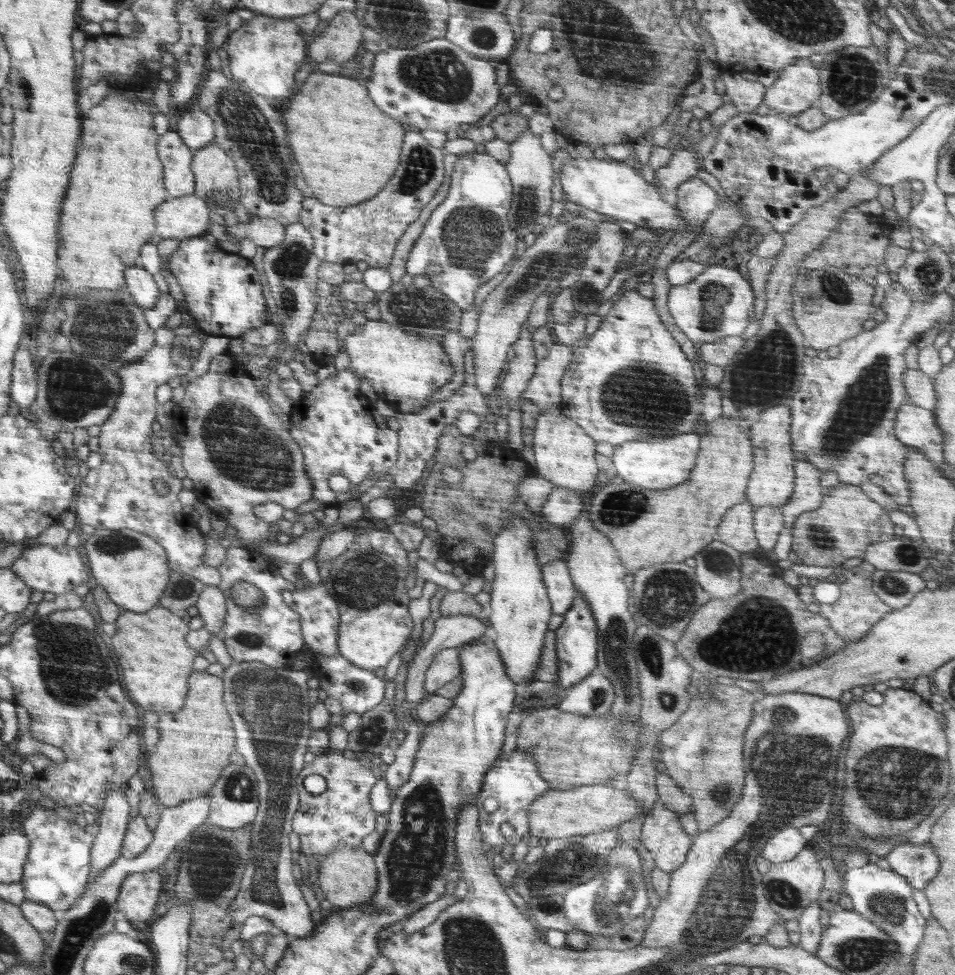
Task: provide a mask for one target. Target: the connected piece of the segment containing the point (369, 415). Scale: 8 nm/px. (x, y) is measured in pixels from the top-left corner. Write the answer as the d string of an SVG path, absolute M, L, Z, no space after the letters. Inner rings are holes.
M350 369L336 370L330 378L326 378L319 383L301 400L294 402L292 410L288 414L291 424L289 431L293 438L297 440L300 448L303 448L307 474L311 478L312 484L314 484L312 498L320 500L328 506L335 506L335 504L338 504L336 503L338 500L340 502L346 496L354 494L356 486L360 482L364 482L366 476L376 475L377 478L385 478L393 473L397 462L397 451L399 450L398 432L391 430L386 423L386 418L374 408L374 403L370 404L366 400L366 396L360 394L358 380ZM334 475L343 475L350 481L350 492L346 496L336 494L328 486L329 478Z

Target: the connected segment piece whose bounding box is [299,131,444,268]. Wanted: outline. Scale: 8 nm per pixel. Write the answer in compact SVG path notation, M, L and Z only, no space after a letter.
M420 131L408 132L408 144L404 144L402 156L404 164L400 164L400 172L396 172L380 196L340 207L324 204L309 194L306 196L299 222L312 235L313 253L321 261L345 265L364 260L370 267L389 266L398 241L439 191L444 174L440 150L432 148Z

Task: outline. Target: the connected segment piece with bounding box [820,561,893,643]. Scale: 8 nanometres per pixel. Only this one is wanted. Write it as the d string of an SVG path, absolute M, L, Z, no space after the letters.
M863 561L860 565L851 568L839 575L838 585L840 596L836 602L821 604L820 615L828 620L832 630L845 642L856 642L860 638L865 638L869 631L884 616L892 613L892 608L883 600L872 588L873 572L876 570L872 563Z

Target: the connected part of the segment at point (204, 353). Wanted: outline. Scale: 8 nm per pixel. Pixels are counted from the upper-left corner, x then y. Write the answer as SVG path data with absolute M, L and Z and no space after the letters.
M208 336L200 350L196 353L197 362L193 363L192 370L182 379L185 384L195 381L198 377L206 375L212 367L212 362L219 355L228 351L232 338L228 336Z

